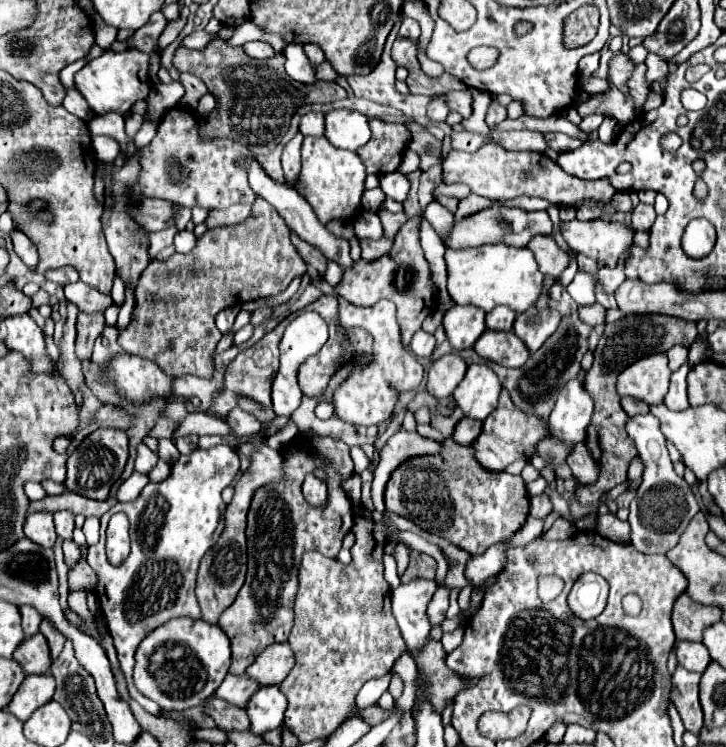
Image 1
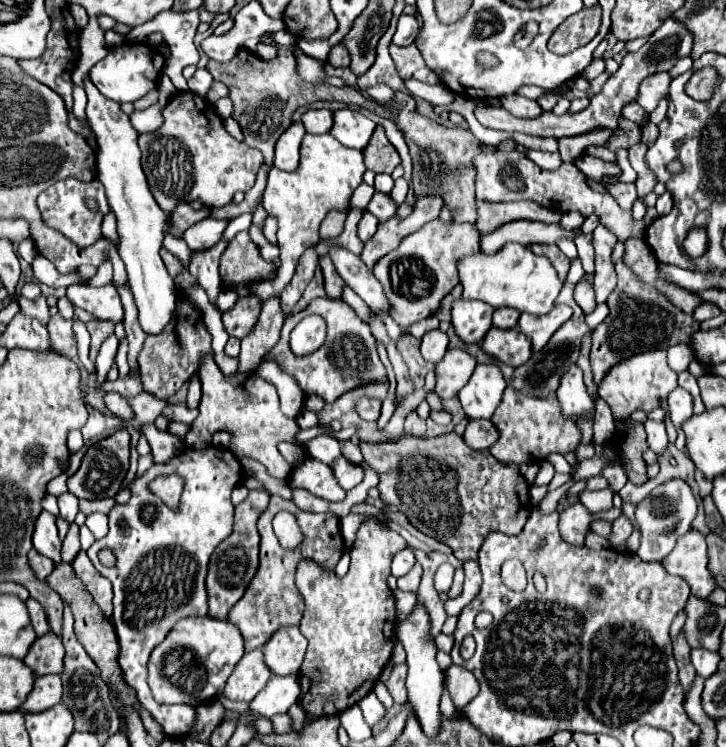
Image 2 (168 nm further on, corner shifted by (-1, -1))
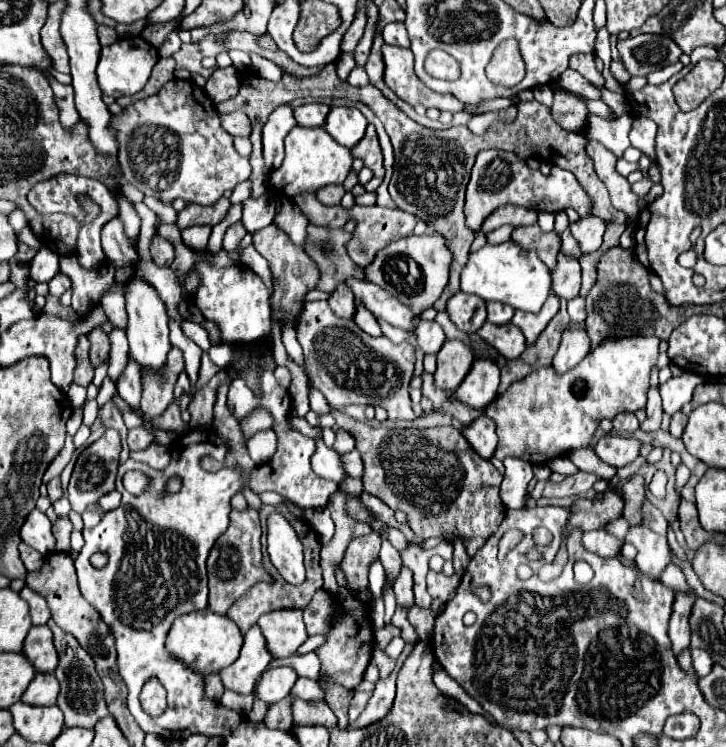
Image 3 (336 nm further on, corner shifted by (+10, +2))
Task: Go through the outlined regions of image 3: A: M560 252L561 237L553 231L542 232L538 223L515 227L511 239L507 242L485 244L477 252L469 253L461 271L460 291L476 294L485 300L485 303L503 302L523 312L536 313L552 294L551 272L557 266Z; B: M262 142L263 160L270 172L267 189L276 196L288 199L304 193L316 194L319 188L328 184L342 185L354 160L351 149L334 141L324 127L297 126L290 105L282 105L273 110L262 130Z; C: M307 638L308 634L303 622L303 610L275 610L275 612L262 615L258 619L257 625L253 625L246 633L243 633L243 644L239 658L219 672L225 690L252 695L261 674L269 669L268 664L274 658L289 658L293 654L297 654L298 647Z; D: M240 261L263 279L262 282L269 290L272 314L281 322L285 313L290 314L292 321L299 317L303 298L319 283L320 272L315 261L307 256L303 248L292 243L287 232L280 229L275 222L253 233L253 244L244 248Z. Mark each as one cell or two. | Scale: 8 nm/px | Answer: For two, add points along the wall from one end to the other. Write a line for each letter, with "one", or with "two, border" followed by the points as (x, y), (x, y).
A: two, border (511, 239), (523, 249), (531, 249), (550, 273)
B: two, border (296, 124), (285, 135), (284, 157), (281, 164), (270, 172)
C: two, border (257, 624), (264, 638), (265, 648), (273, 658)
D: two, border (253, 244), (253, 247), (268, 264), (271, 272), (273, 286), (270, 297)

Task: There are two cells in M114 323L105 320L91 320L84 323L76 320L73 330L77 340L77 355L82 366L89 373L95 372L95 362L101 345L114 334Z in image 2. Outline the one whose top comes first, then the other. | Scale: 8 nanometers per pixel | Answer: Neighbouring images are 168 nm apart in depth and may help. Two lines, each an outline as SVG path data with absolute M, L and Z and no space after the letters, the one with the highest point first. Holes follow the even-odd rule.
M76 320L73 323L73 330L77 340L77 355L82 366L89 373L95 372L95 362L89 357L91 334L87 330L86 323Z
M91 320L86 323L86 325L87 330L91 334L89 357L91 358L91 361L94 362L96 361L103 342L105 342L110 335L114 334L114 323L105 320Z

